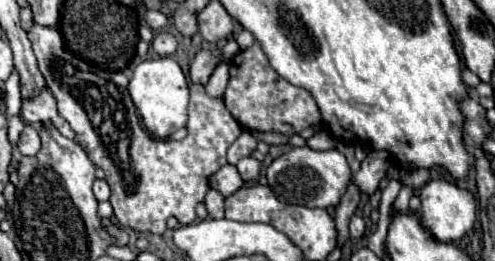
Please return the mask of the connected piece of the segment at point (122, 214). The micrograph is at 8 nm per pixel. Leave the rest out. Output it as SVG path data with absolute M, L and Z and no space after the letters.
M34 25L28 31L28 37L34 47L34 55L38 59L40 73L46 79L48 89L52 91L58 113L70 123L76 131L76 141L84 147L90 161L106 171L106 181L112 189L110 203L114 207L116 219L132 227L134 231L148 231L162 235L166 231L166 219L176 217L180 225L190 225L196 221L196 205L204 201L208 193L208 177L216 173L226 163L226 149L238 139L240 125L230 115L222 97L210 97L202 85L190 85L190 105L188 105L188 135L180 141L170 139L150 139L148 133L140 127L140 119L136 119L134 103L128 95L128 77L122 71L102 71L96 65L90 65L70 53L64 47L64 39L56 29Z

